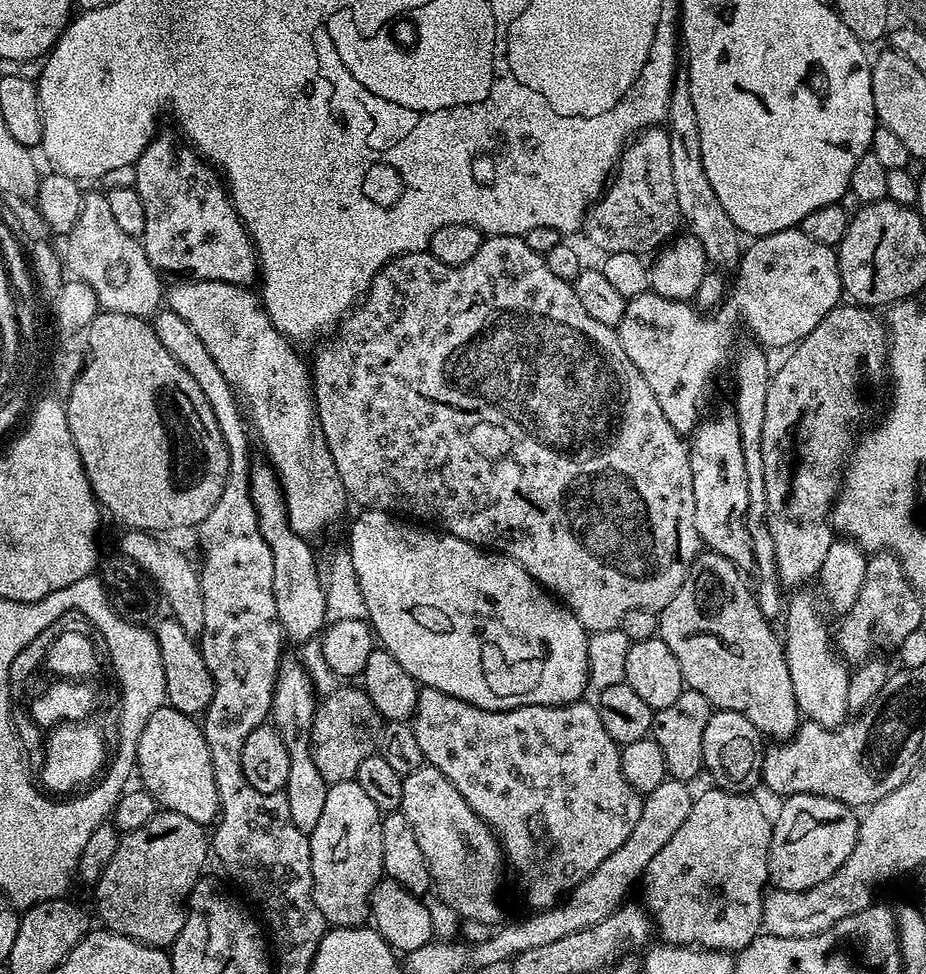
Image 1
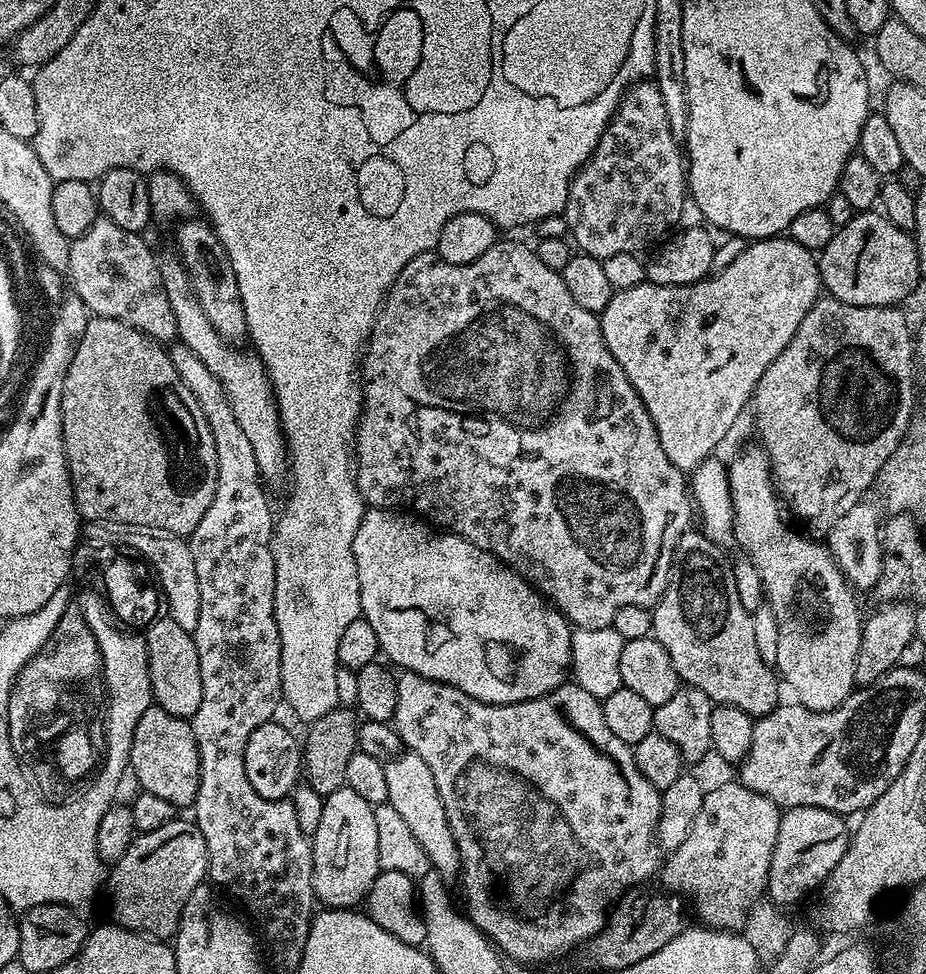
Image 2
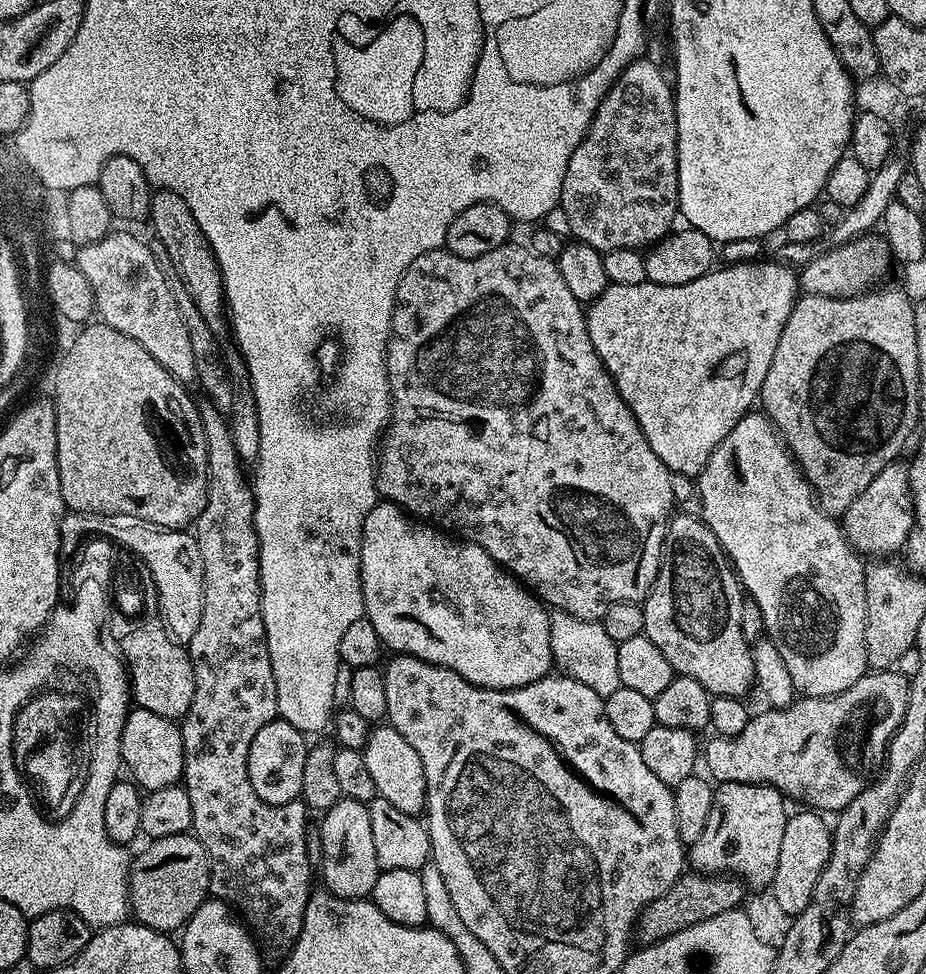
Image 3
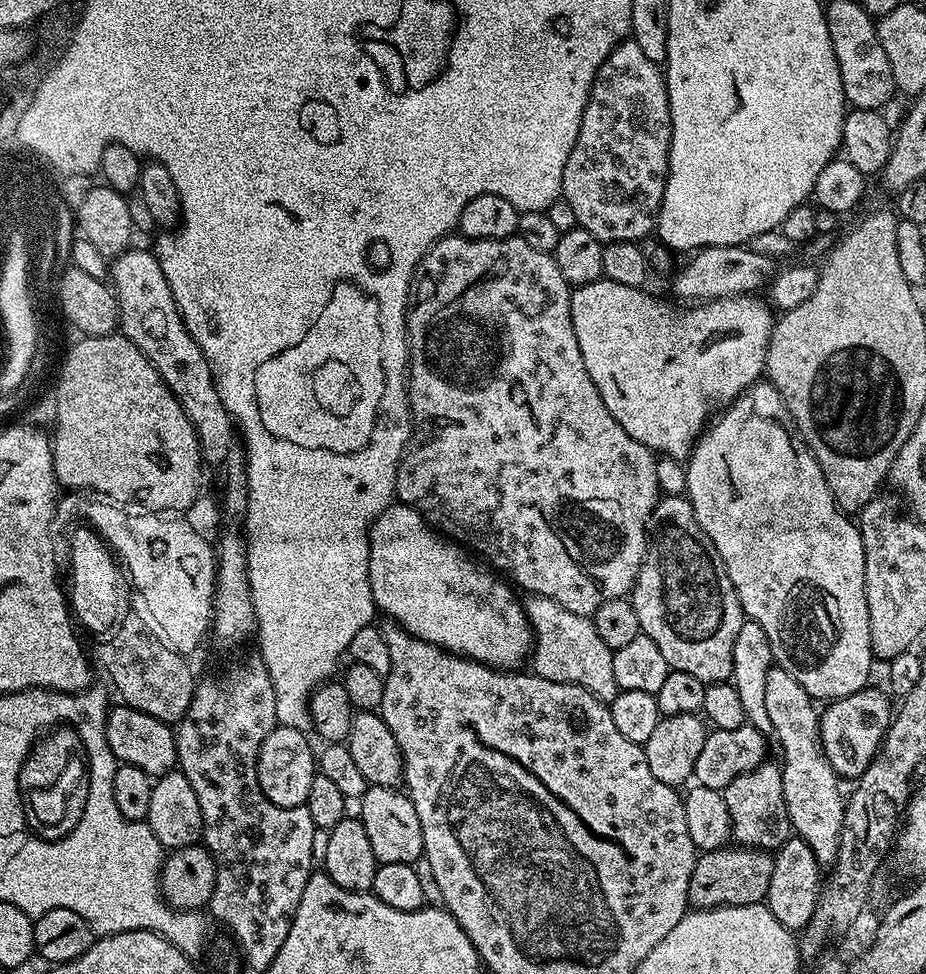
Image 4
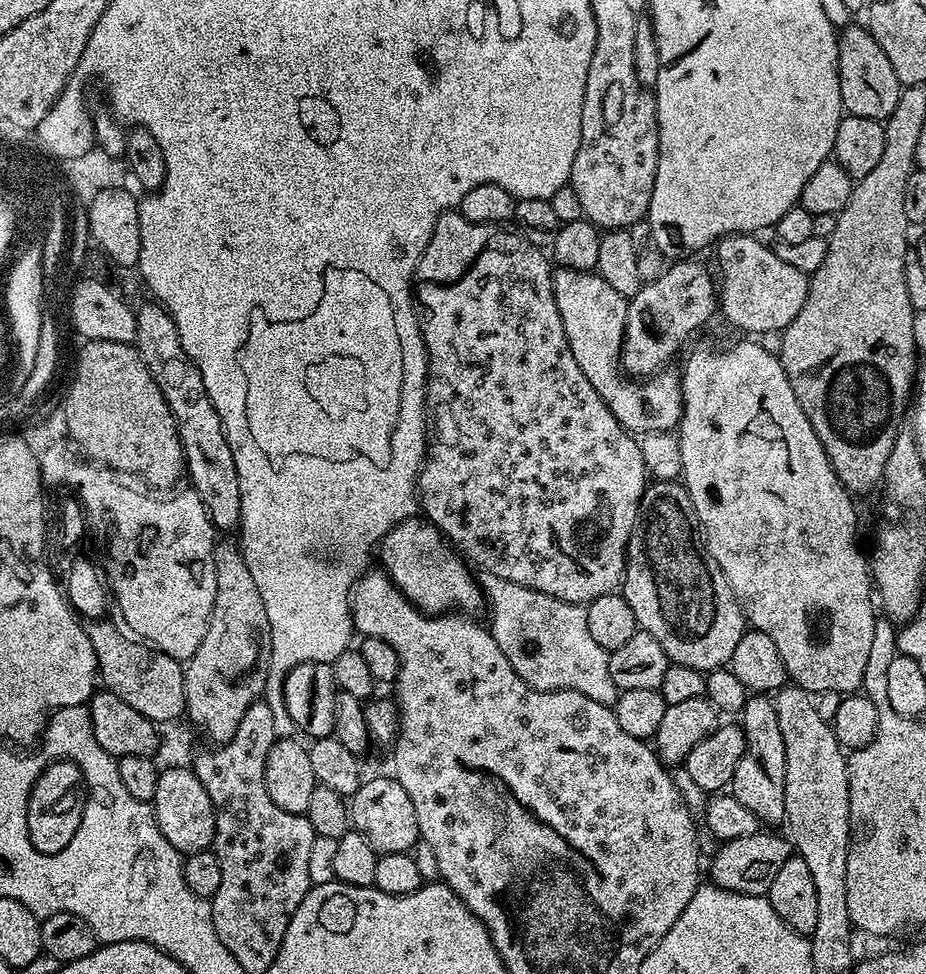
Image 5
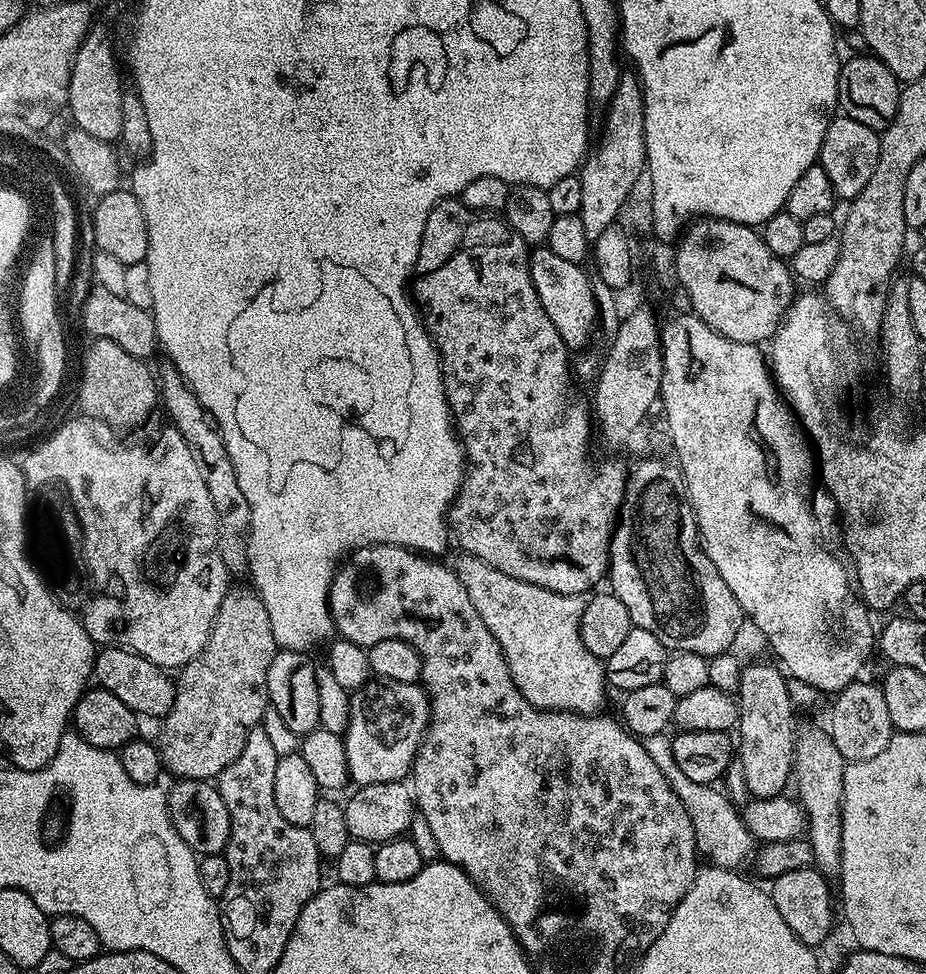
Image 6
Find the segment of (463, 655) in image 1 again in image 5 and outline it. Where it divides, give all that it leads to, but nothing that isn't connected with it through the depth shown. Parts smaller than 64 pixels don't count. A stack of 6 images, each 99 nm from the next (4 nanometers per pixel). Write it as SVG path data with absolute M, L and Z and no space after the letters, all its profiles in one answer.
M413 518L395 524L380 541L378 560L379 556L384 563L381 564L383 571L387 572L396 589L422 612L448 614L456 609L464 614L476 614L472 612L485 603L477 577L472 577L473 569L427 519Z

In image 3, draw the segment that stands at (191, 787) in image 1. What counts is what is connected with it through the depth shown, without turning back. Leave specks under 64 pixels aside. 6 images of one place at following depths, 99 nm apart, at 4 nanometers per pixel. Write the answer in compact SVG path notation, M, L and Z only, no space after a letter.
M133 707L126 718L126 726L122 726L122 754L120 755L123 767L129 772L131 779L145 793L162 790L171 784L180 784L184 779L184 747L180 724L174 720L162 718L162 714L153 714L145 708Z

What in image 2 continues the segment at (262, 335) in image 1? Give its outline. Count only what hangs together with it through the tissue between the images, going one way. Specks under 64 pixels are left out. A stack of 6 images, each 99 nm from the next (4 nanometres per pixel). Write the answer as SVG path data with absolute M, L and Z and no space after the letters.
M179 262L165 263L164 285L166 298L170 298L170 310L174 310L176 335L179 343L190 346L199 360L222 382L222 390L226 390L226 398L230 398L230 406L234 409L234 418L238 418L238 426L246 433L250 447L254 450L254 458L258 462L258 470L265 481L276 480L287 473L290 468L288 443L284 441L284 430L280 426L280 411L276 408L276 395L272 393L272 382L268 379L268 371L264 368L259 356L251 351L239 352L239 347L223 340L207 320L202 306L196 300L195 294L185 275L185 268Z

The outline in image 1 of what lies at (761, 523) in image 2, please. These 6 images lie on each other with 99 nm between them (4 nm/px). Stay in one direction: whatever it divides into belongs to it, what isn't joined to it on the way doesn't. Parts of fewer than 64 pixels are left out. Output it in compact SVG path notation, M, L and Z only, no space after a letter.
M796 590L789 595L792 596L789 600L787 597L786 611L782 616L782 621L784 620L782 643L784 653L786 654L786 666L790 670L790 682L794 682L794 698L796 699L796 705L801 717L805 721L817 724L823 728L837 729L850 716L846 700L850 668L842 659L840 653L836 651L834 636L830 628L828 632L828 624L824 621L826 612L822 607L821 601L818 599L817 593L815 591L813 591L814 593L804 591L808 590Z

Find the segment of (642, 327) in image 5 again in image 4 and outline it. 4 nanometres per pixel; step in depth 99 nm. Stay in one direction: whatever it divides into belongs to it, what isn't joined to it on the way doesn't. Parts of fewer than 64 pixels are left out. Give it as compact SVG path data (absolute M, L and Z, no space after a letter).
M739 244L701 248L689 260L689 264L677 274L676 281L672 284L672 292L677 296L675 299L688 300L680 302L703 302L752 294L759 291L758 288L763 283L765 285L774 272L772 258L766 254L756 254L749 246Z

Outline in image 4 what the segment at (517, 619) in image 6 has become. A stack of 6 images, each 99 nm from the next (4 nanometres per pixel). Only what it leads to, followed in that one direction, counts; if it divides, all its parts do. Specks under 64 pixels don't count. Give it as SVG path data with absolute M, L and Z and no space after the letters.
M529 595L527 599L523 601L524 612L532 623L534 637L530 653L531 671L550 682L577 684L602 701L612 701L618 691L614 682L613 649L598 638L598 630L594 630L591 619L574 614L545 596Z

